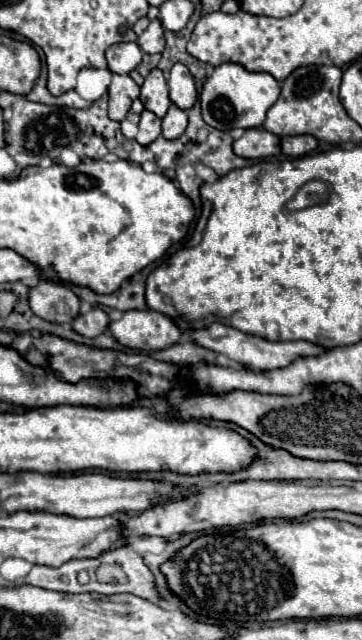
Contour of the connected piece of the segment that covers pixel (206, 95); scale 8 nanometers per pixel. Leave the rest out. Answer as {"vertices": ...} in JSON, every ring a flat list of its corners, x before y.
{"vertices":[[221,63,207,77,203,91,199,95,203,121,215,129,231,131,235,127,251,129,261,127,265,121,265,113,279,97,279,81,269,73,253,73,243,69,239,63]]}

